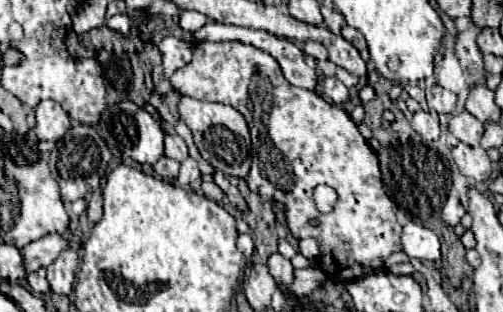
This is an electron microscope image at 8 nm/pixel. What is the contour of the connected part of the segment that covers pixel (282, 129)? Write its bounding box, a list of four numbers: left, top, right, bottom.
[170,42,402,282]

